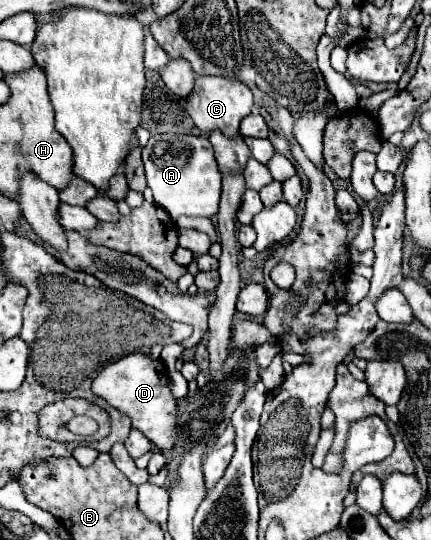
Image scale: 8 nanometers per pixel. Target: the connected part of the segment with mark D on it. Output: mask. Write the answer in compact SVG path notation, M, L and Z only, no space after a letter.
M128 354L108 366L104 366L92 382L92 392L104 398L112 408L120 410L120 414L128 416L132 428L140 430L158 450L170 450L178 442L178 400L172 396L168 386L168 372L160 360L152 360L146 354Z

